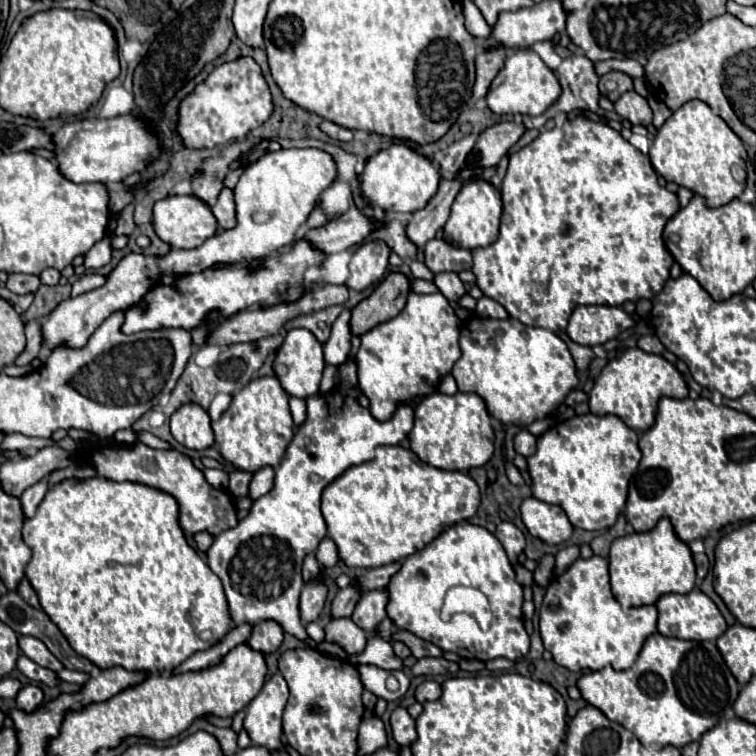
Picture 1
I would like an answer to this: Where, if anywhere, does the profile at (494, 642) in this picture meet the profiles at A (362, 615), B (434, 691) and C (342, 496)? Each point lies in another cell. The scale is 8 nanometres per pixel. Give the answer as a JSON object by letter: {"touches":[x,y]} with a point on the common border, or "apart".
{"A":{"touches":[388,602]},"B":"apart","C":{"touches":[434,538]}}

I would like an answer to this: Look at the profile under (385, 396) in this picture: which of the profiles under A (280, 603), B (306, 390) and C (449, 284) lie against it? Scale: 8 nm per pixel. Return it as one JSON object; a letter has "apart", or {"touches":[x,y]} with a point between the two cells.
{"A":{"touches":[388,418]},"B":"apart","C":{"touches":[444,296]}}

